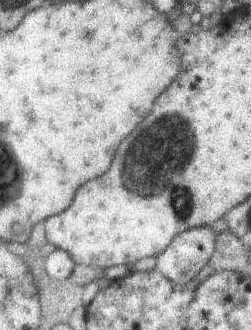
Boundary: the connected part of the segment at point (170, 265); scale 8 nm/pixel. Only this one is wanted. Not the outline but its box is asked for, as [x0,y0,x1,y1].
[156,226,216,282]

